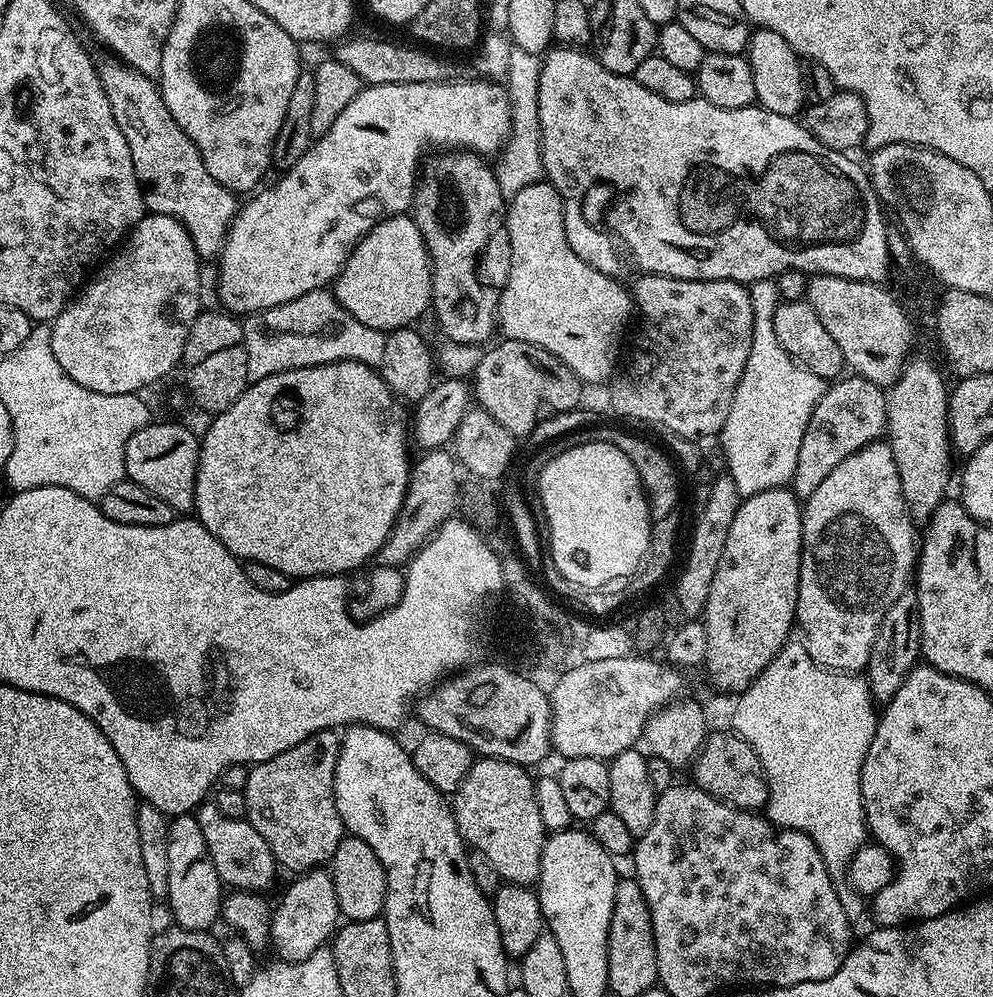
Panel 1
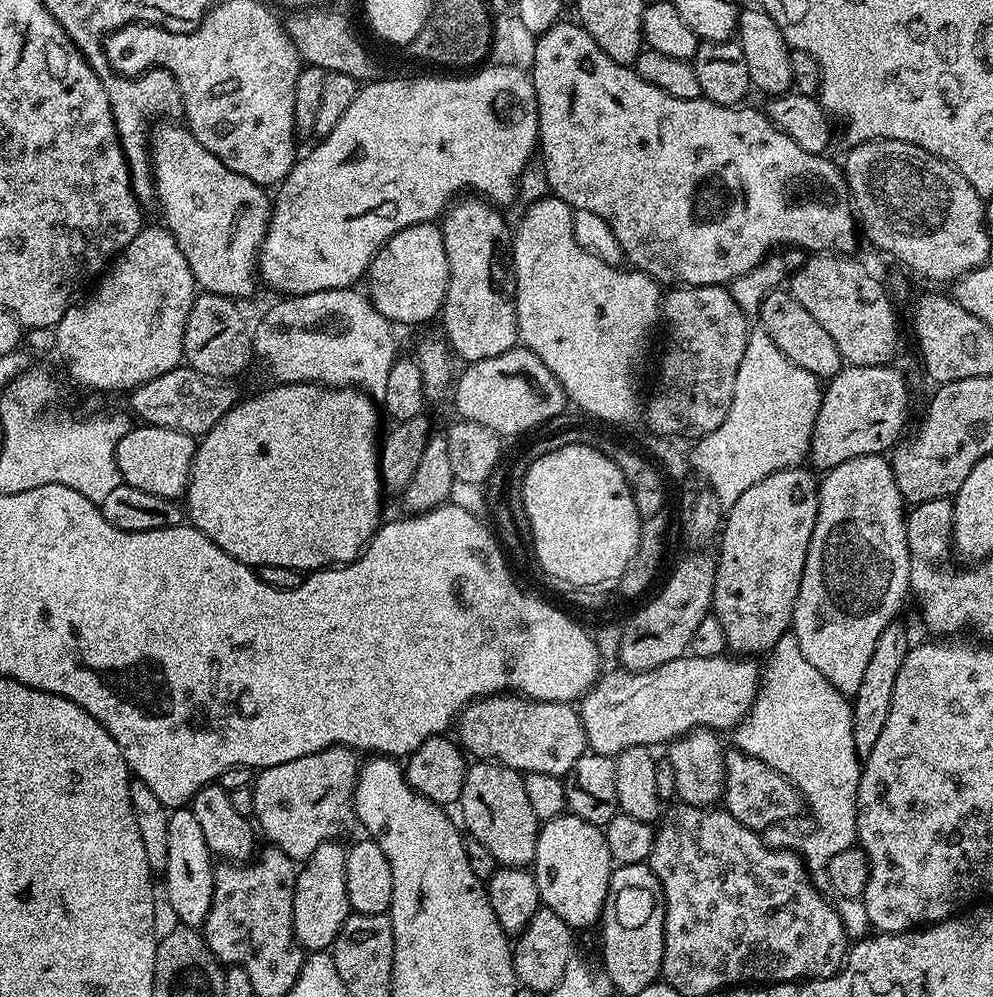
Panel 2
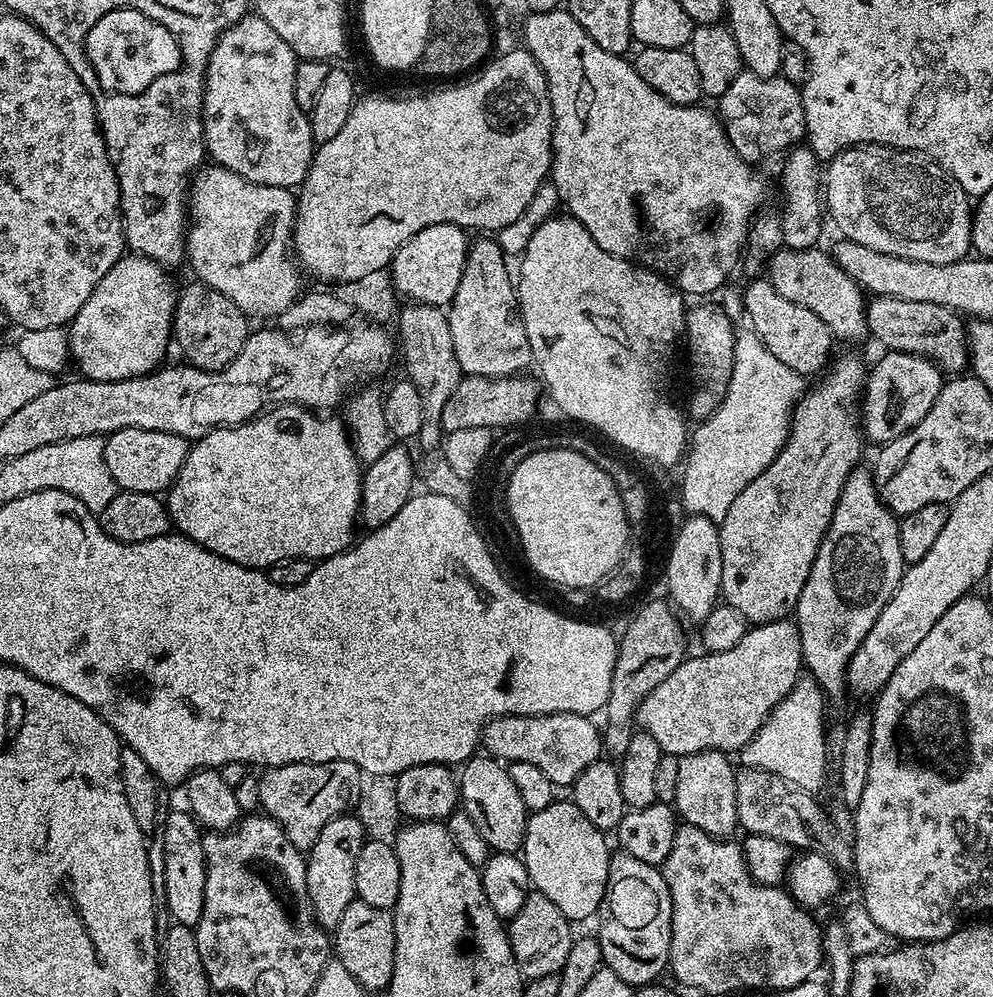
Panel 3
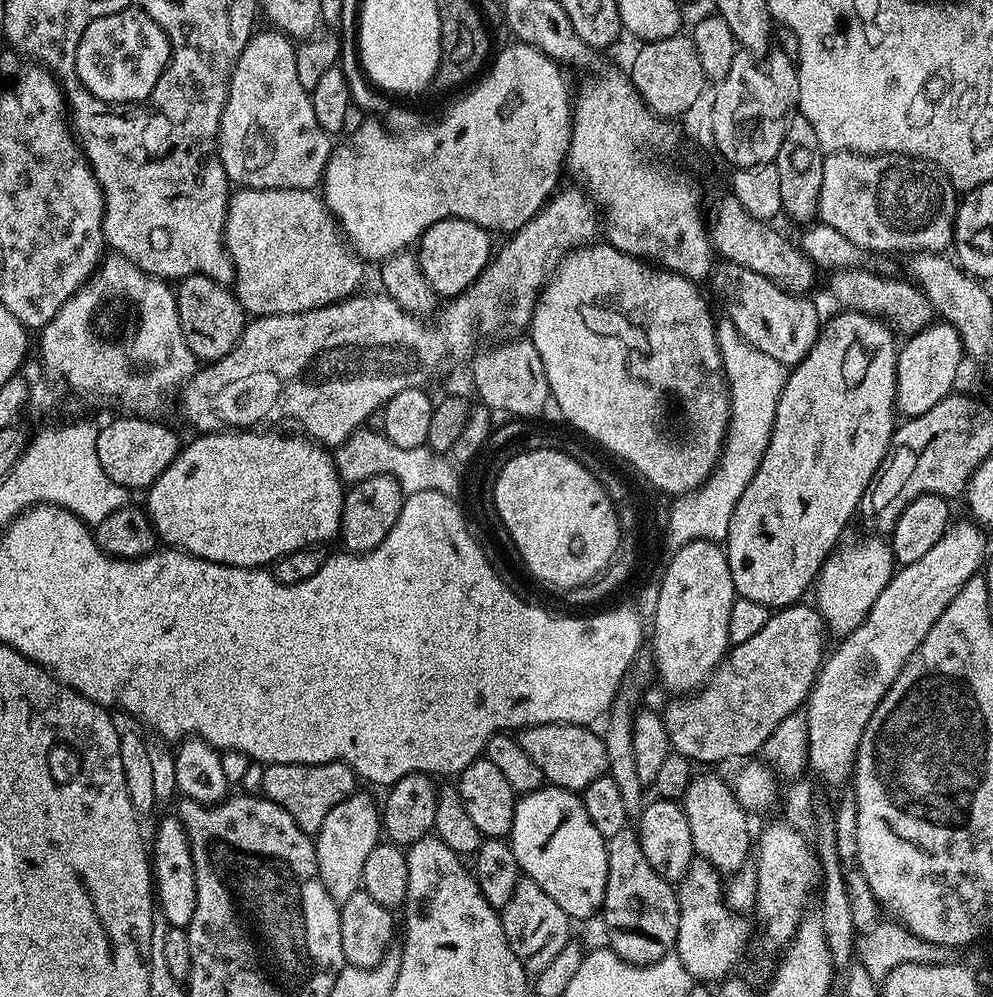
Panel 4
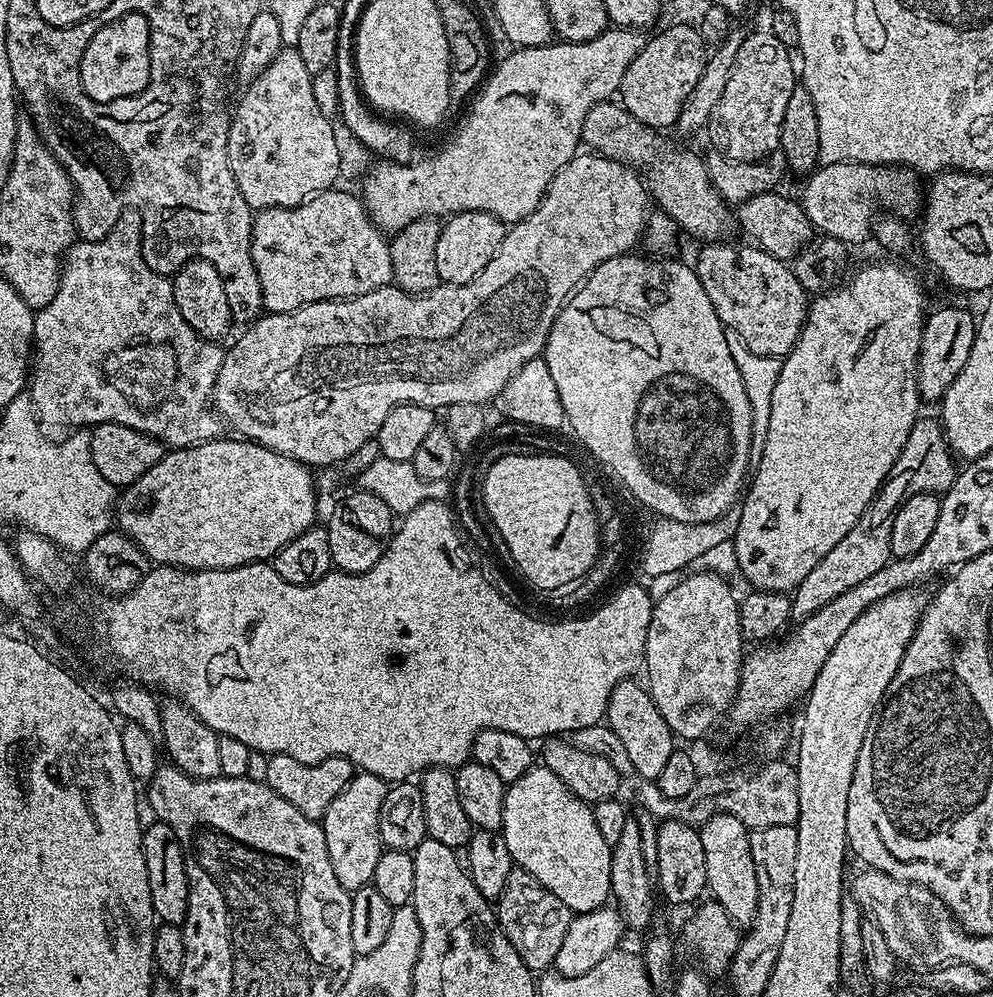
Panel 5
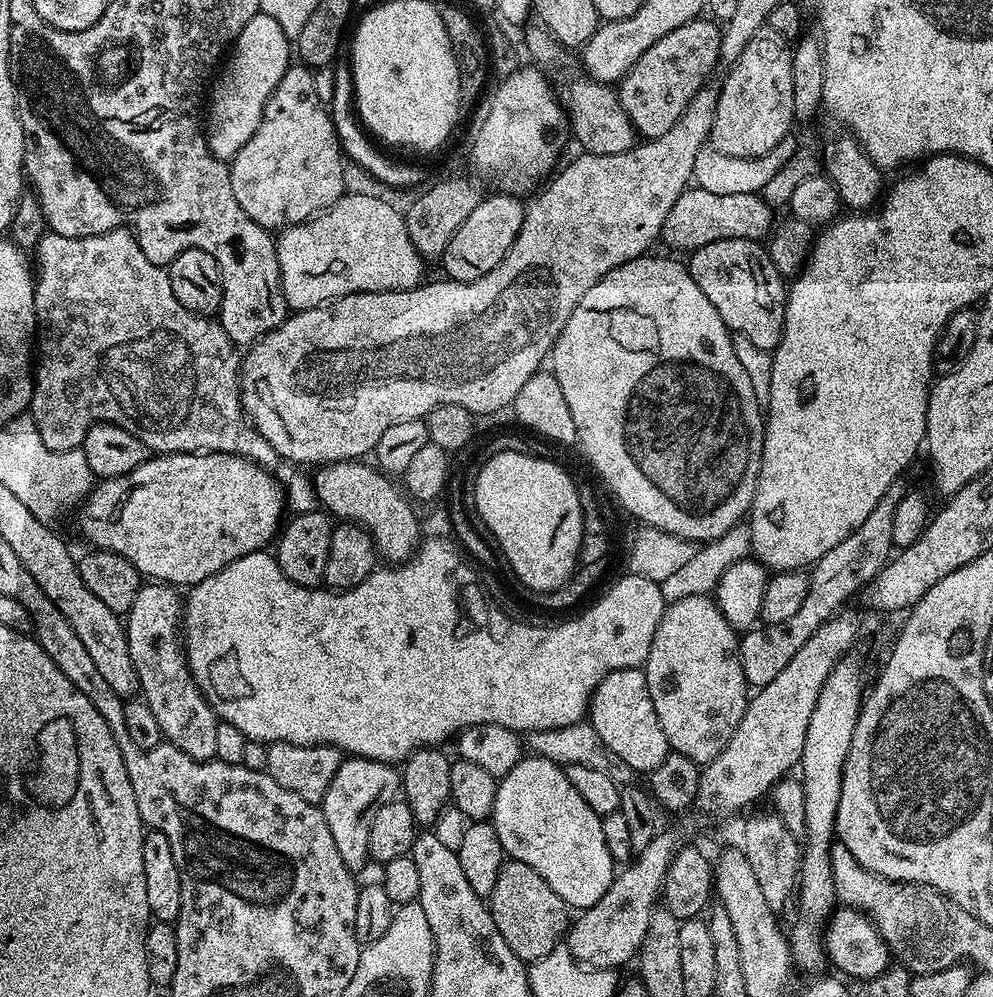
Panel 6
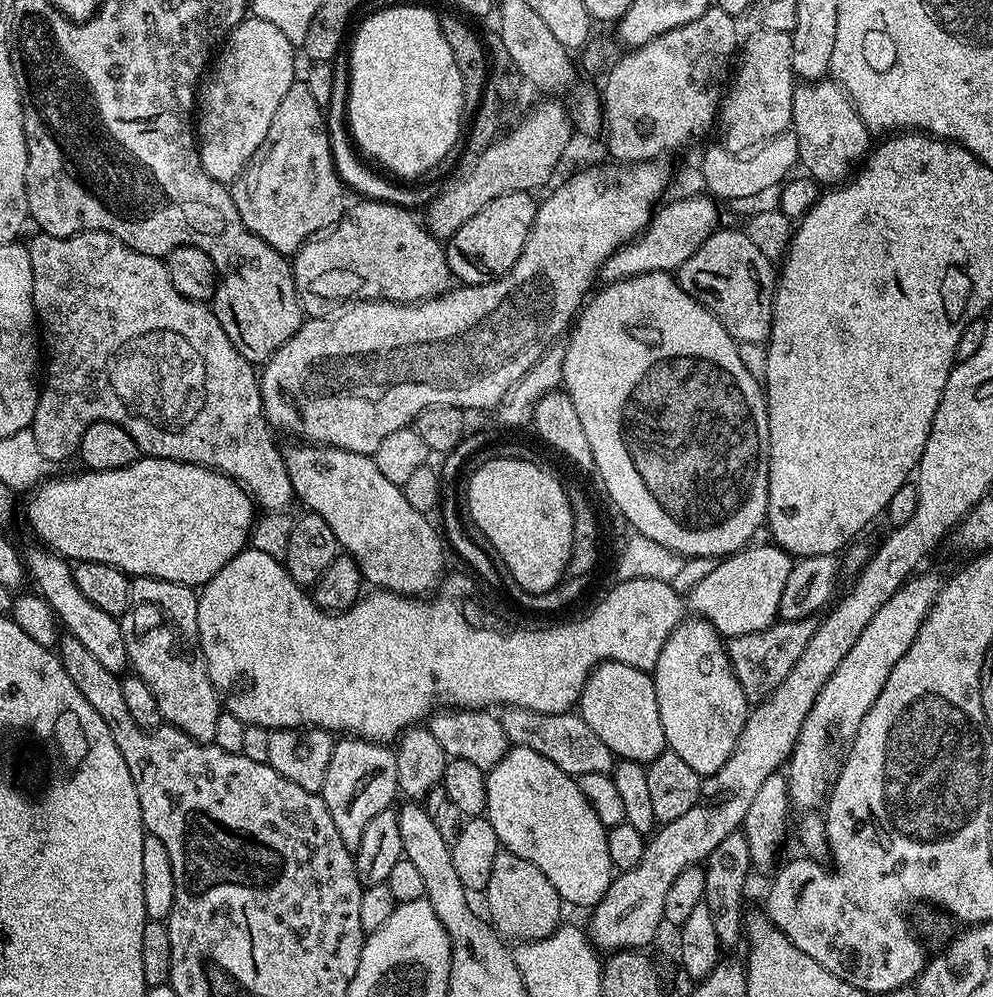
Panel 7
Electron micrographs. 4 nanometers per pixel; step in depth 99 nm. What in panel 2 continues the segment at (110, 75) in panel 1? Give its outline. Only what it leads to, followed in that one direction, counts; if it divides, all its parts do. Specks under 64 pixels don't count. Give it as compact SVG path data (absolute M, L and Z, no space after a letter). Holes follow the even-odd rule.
M162 122L150 134L150 151L152 153L152 178L156 182L155 199L160 200L164 211L163 223L169 232L176 237L178 250L186 258L194 274L197 285L204 292L213 292L219 296L241 298L248 296L258 285L258 261L260 247L268 233L268 224L272 220L273 201L259 184L250 182L242 174L234 174L187 127L180 122Z

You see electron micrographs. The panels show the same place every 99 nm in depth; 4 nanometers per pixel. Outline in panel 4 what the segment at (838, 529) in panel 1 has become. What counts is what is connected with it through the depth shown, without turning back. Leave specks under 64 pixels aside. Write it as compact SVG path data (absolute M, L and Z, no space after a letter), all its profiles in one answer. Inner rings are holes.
M868 534L865 540L848 539L841 539L825 558L814 581L814 607L820 611L825 629L836 638L849 636L868 617L874 602L878 602L878 594L892 581L894 571L892 546L887 539L876 534Z

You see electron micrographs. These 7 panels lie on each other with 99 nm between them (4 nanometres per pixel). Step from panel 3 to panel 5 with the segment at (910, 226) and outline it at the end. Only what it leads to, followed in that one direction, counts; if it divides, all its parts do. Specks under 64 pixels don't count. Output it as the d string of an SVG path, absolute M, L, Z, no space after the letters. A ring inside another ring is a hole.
M828 162L807 177L808 185L802 195L804 213L813 229L823 235L838 238L845 246L860 244L872 236L872 204L881 204L888 208L884 210L891 210L900 218L909 218L916 211L916 215L921 211L922 188L920 192L919 179L921 177L907 166Z

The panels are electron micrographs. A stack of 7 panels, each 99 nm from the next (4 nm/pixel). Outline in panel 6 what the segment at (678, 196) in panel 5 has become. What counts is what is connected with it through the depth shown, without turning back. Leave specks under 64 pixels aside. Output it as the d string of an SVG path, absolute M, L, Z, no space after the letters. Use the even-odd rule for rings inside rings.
M579 74L562 88L562 103L568 117L568 127L573 141L581 144L589 156L594 154L618 154L636 147L638 133L633 128L624 107L620 105L620 94L615 87Z

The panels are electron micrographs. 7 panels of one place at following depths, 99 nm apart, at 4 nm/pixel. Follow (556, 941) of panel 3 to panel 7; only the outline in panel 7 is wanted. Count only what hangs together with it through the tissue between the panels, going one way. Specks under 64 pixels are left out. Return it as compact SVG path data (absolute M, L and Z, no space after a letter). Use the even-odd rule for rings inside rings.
M502 850L496 855L494 867L490 869L487 896L487 919L505 941L541 940L561 927L562 901L558 890L554 890L554 886L550 886L550 878L546 878L546 874L542 874L542 870L538 870L538 866L534 866L534 862L526 862L526 858L518 858L518 854Z

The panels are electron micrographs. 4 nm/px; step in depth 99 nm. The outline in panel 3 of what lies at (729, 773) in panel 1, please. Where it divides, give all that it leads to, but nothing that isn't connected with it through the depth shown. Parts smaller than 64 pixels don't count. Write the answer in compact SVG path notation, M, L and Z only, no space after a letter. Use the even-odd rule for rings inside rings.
M741 767L736 774L736 801L738 802L739 827L751 835L765 835L780 843L796 846L805 840L809 849L822 853L838 870L855 869L854 844L836 829L836 824L824 813L817 797L802 790L790 778L767 772L761 768Z

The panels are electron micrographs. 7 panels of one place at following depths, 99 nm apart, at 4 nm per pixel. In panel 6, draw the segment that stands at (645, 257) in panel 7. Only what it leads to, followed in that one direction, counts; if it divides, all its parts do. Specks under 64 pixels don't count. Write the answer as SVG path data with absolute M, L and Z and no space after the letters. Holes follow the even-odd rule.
M699 186L685 187L684 193L680 195L678 202L674 202L664 223L663 243L668 243L670 247L684 252L683 254L691 254L702 246L710 246L710 242L715 240L742 238L743 240L763 241L774 227L772 208L763 200L764 198L760 194L710 194L710 190L702 190Z

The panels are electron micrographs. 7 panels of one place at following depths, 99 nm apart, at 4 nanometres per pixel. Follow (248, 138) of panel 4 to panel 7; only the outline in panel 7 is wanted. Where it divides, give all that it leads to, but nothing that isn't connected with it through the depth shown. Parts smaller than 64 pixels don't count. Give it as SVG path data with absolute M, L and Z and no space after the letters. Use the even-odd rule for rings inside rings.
M297 82L278 102L262 146L248 160L230 191L242 222L271 248L295 253L306 240L333 227L345 211L346 188L335 170L325 109L314 102L307 83Z

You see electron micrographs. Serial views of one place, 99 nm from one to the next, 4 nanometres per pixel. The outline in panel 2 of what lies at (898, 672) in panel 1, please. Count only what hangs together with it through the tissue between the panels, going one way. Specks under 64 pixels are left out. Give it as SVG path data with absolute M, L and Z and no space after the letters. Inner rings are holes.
M900 622L888 624L878 638L874 654L870 654L862 683L858 685L855 696L851 697L852 738L860 758L868 756L870 750L874 750L874 742L878 742L878 737L882 734L882 726L886 726L886 714L890 714L890 698L894 698L894 682L898 682L898 670L902 670L902 662L909 647L908 632Z

